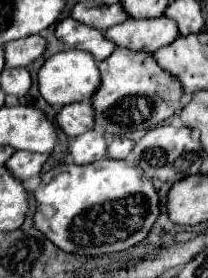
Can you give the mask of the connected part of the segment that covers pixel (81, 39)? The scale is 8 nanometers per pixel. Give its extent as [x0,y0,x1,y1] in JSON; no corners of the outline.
[54,17,116,61]

